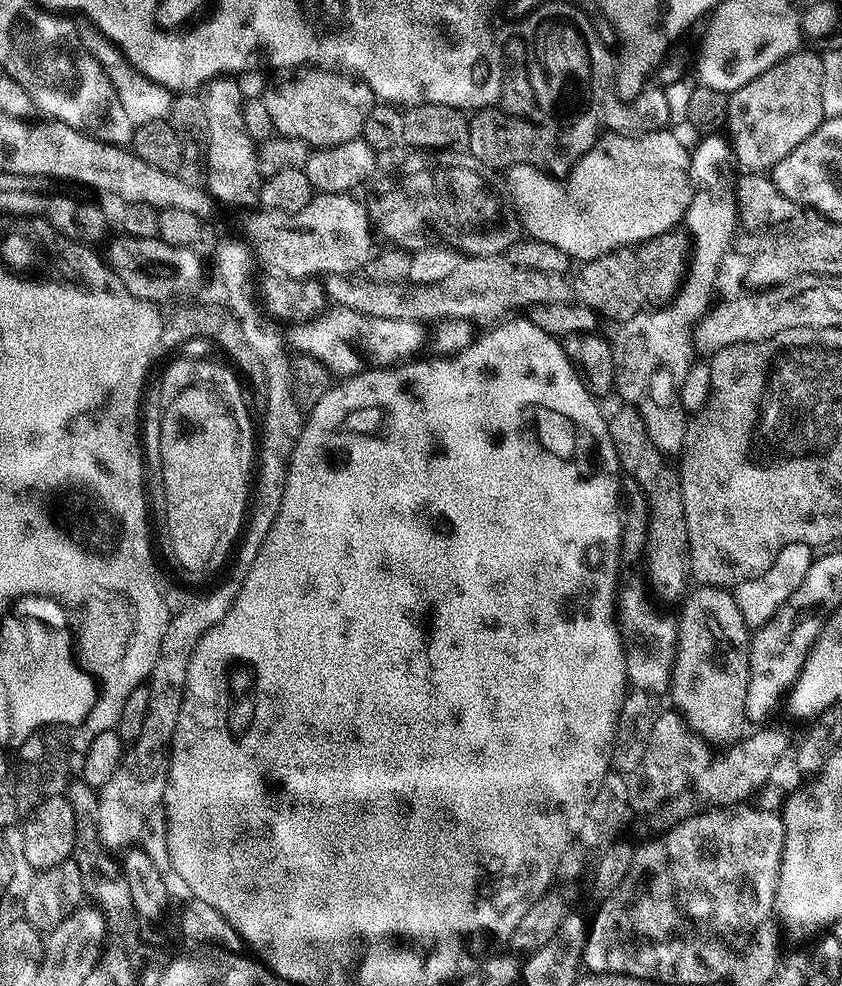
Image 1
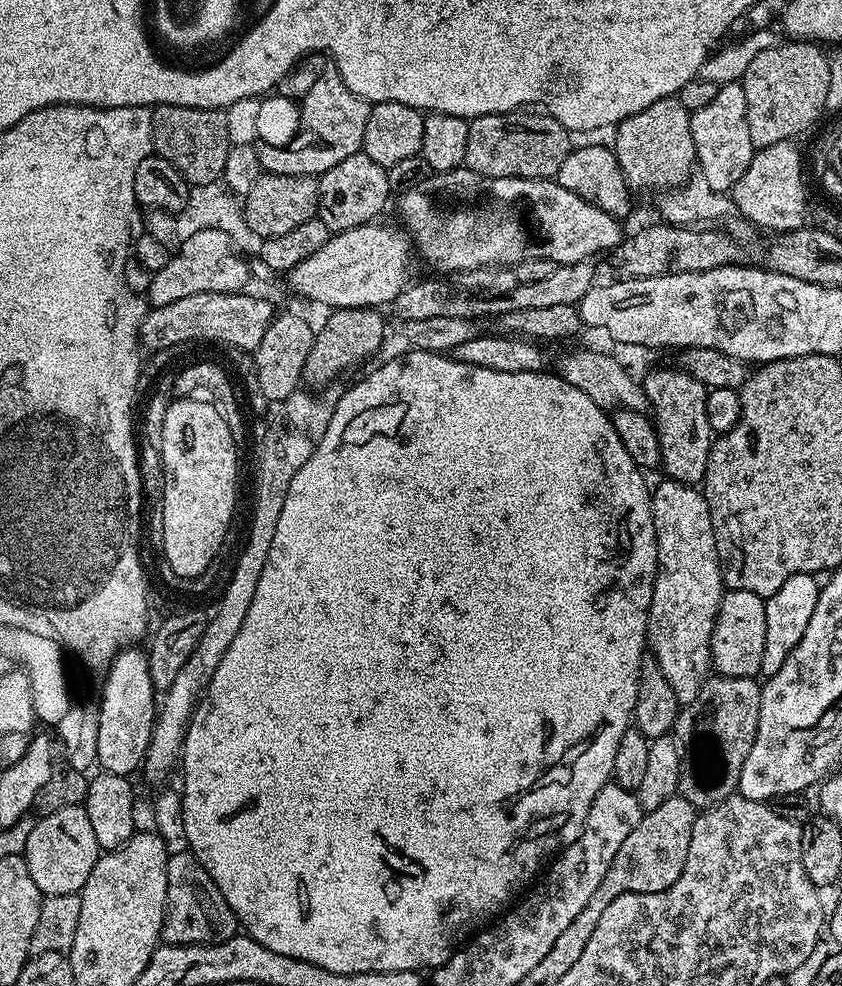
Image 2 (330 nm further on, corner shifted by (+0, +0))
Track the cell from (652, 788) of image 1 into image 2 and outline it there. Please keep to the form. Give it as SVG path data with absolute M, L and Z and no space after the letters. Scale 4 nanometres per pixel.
M709 675L694 702L681 707L674 735L680 773L677 793L698 810L716 808L740 787L742 766L758 730L761 685L751 676Z

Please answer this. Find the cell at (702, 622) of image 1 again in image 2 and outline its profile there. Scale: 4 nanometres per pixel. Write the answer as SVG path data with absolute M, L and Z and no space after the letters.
M728 590L720 600L720 609L716 615L716 625L710 638L710 654L712 667L719 675L753 678L761 675L762 646L766 646L766 606L765 597L750 594L750 590Z

